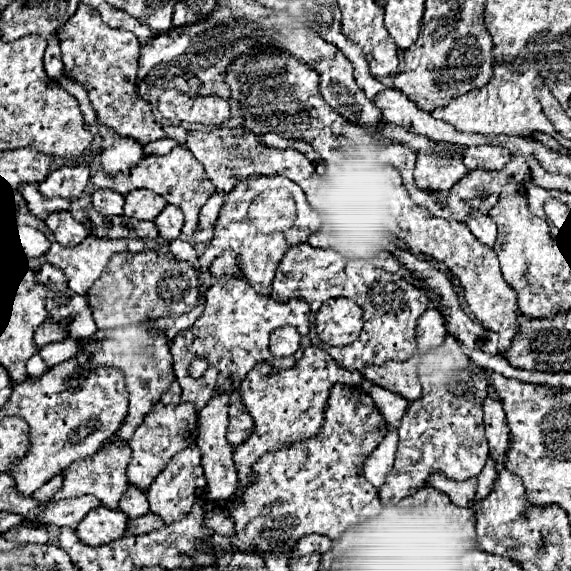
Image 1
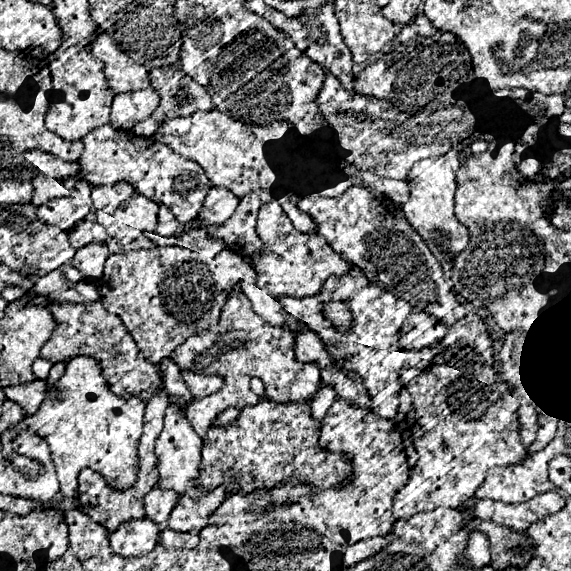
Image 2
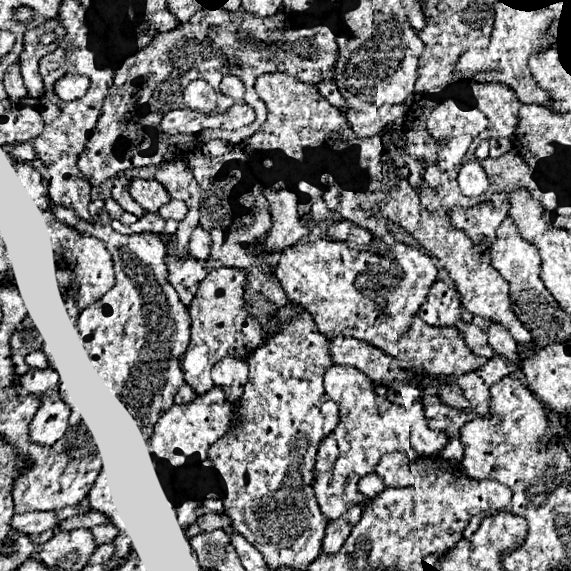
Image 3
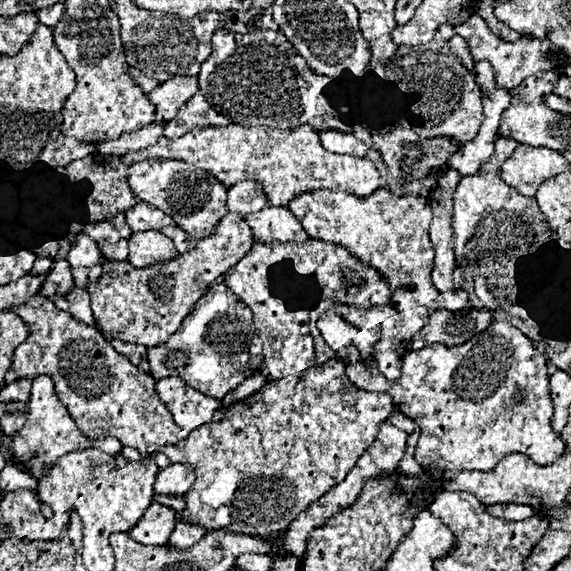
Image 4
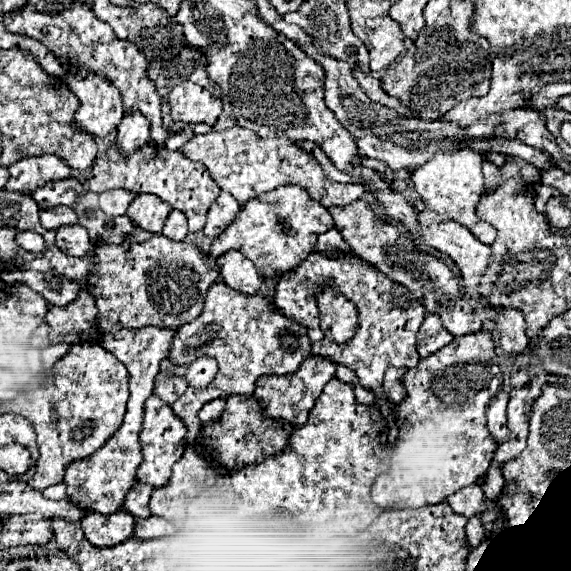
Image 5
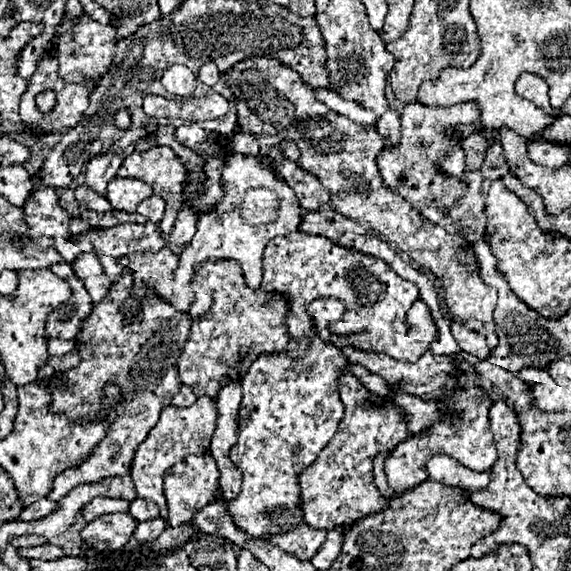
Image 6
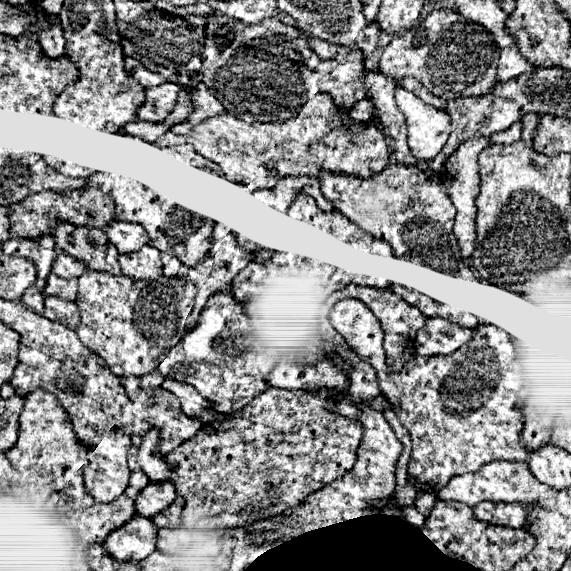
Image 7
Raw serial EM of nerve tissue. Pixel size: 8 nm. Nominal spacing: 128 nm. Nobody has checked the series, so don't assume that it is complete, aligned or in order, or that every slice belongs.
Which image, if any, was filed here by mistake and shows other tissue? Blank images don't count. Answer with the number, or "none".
none

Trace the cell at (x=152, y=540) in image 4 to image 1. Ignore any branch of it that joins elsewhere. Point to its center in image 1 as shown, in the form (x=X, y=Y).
(x=102, y=525)

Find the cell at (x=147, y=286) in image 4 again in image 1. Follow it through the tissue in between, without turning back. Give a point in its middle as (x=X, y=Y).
(x=137, y=286)

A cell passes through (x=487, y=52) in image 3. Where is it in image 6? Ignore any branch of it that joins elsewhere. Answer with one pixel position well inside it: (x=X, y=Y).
(x=553, y=39)

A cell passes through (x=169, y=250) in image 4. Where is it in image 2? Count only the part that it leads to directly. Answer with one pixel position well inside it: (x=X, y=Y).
(x=138, y=214)

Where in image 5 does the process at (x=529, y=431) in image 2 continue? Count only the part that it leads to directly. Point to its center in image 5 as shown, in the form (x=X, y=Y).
(x=496, y=413)

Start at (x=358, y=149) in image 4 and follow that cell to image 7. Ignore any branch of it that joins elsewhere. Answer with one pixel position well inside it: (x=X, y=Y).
(x=363, y=112)

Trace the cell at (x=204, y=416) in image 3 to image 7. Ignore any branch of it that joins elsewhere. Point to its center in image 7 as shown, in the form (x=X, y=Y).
(x=150, y=459)

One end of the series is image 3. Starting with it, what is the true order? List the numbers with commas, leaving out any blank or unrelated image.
3, 6, 1, 5, 2, 7, 4

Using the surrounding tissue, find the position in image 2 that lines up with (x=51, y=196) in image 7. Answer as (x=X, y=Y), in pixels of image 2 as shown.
(x=50, y=159)

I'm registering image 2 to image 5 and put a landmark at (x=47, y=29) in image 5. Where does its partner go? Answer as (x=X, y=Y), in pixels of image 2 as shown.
(x=32, y=22)

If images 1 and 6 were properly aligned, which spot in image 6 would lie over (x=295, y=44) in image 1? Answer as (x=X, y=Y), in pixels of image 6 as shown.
(x=283, y=40)

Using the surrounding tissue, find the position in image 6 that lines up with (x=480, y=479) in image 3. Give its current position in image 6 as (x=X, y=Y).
(x=480, y=501)

